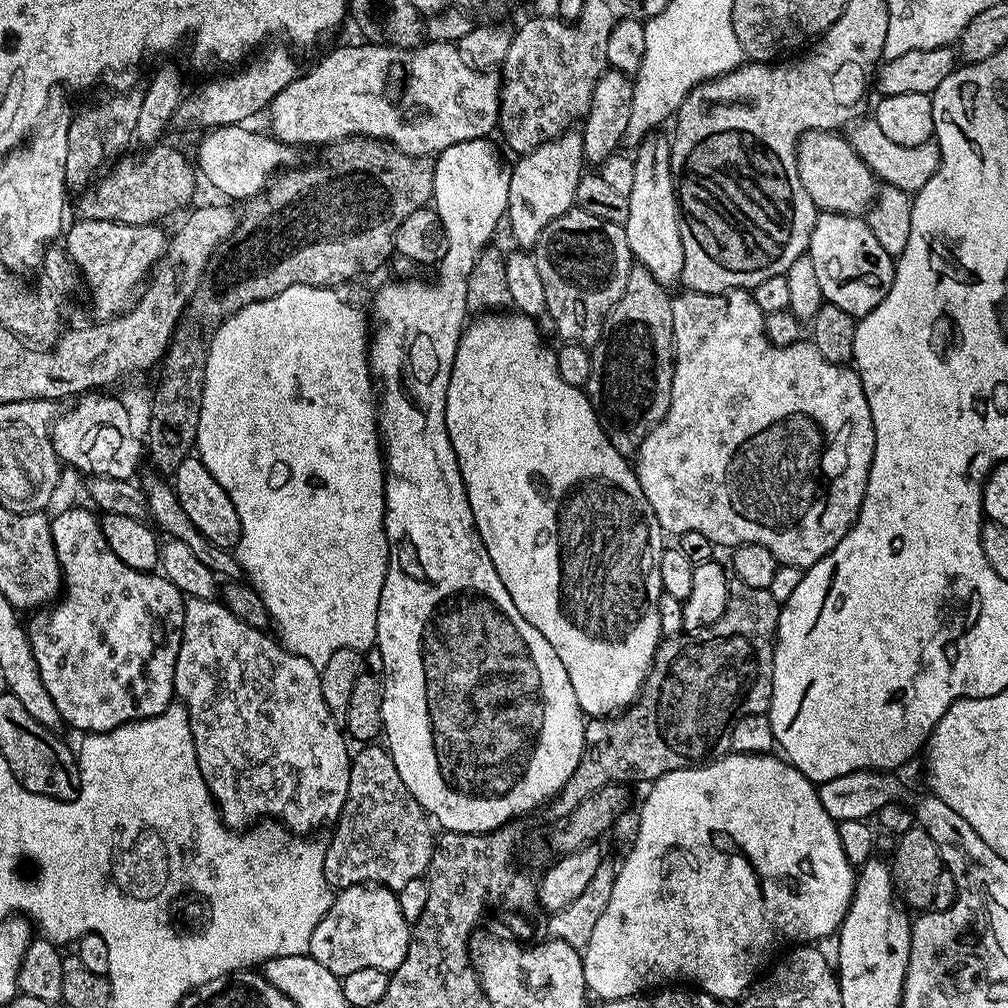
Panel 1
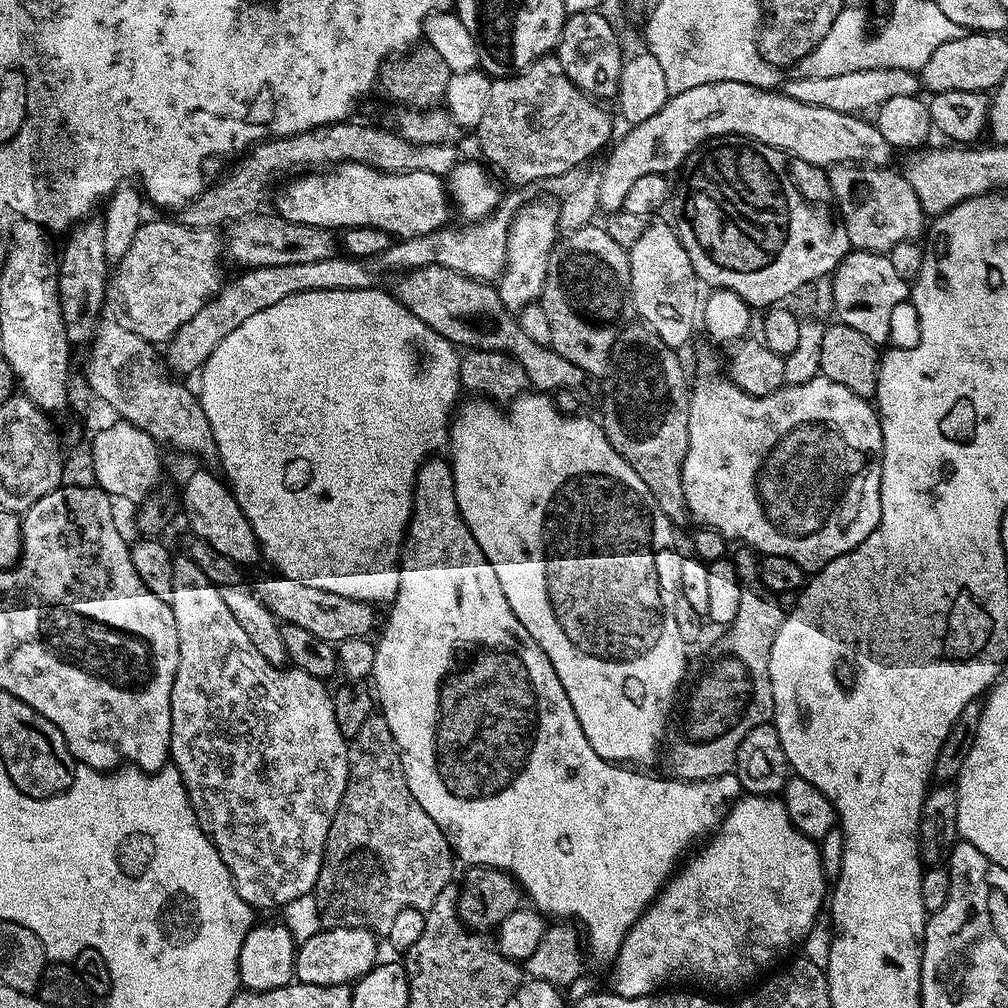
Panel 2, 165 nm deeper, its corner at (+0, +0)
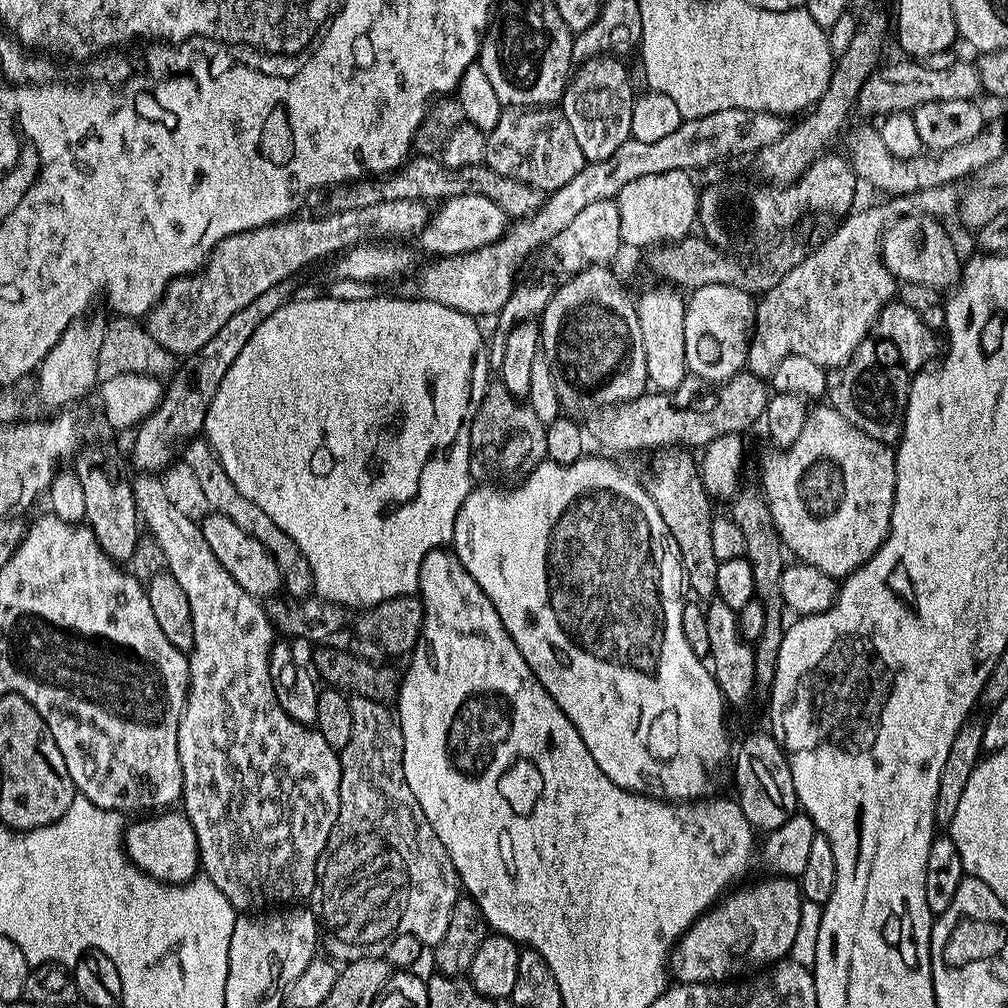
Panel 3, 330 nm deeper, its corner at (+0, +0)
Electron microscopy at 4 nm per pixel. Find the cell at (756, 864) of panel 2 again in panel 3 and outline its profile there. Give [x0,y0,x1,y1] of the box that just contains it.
[670,875,802,984]

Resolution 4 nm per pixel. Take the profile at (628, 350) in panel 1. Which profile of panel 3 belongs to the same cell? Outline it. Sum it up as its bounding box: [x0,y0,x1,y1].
[646,450,721,602]

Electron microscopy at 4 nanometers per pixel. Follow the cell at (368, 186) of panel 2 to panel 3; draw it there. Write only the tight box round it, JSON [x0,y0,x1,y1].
[418,194,510,258]

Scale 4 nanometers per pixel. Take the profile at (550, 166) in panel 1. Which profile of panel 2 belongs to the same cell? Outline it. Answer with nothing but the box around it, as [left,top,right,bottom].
[498,200,559,314]

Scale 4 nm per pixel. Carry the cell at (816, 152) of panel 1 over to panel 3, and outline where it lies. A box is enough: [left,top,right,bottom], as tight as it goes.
[880,214,962,290]

